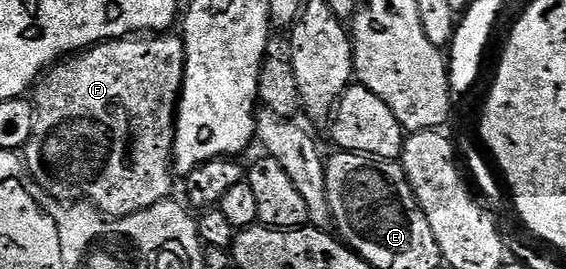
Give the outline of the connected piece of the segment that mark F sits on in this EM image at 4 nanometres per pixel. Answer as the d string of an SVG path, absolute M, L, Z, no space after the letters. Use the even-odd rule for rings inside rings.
M162 32L157 36L131 36L112 42L100 42L97 46L81 51L65 60L59 61L37 83L38 95L32 98L36 107L34 134L27 140L24 147L26 166L30 174L54 198L70 198L66 200L85 200L97 210L111 218L123 218L141 210L147 210L152 204L165 202L171 197L170 189L176 181L172 173L174 157L174 120L178 108L178 100L182 93L182 73L186 67L186 43L177 33Z

